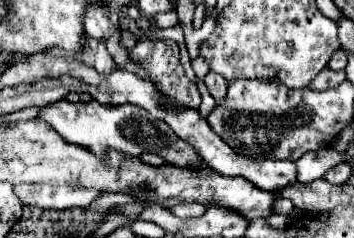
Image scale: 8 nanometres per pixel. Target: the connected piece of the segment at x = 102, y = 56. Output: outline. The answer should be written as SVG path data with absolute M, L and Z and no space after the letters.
M99 41L99 47L97 47L97 53L95 53L95 63L93 63L93 67L99 71L99 73L111 73L111 71L115 71L117 67L115 67L115 63L113 63L113 59L111 59L111 55L109 55L109 51L107 51L107 47L105 47L107 43L105 41Z

